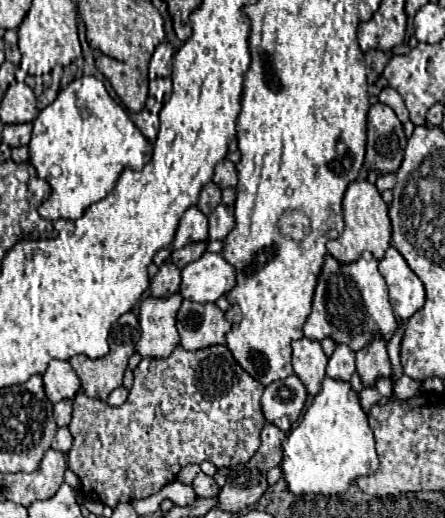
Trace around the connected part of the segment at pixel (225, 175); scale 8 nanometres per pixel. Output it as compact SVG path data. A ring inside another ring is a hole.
M230 160L218 162L216 168L214 168L214 178L212 178L212 180L214 180L214 184L216 184L218 188L234 188L236 182L238 182L234 164L232 164Z

